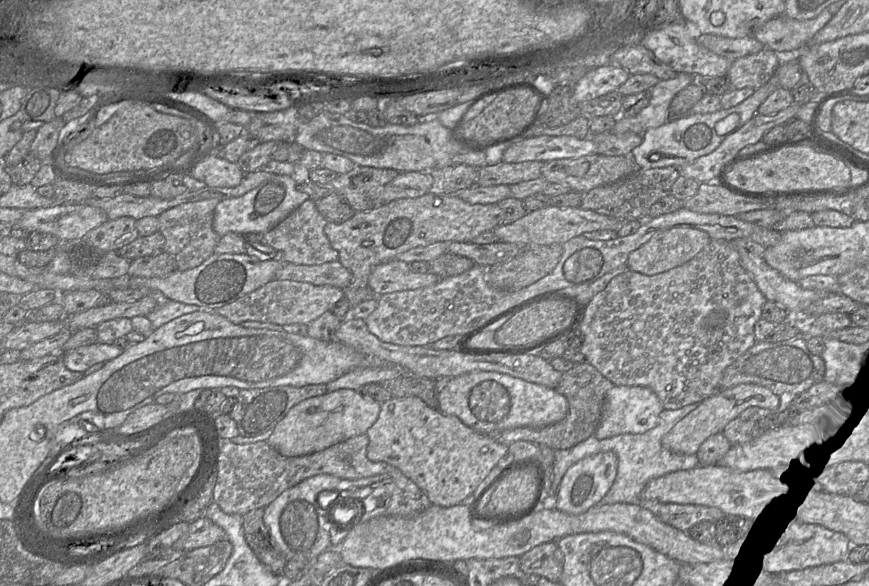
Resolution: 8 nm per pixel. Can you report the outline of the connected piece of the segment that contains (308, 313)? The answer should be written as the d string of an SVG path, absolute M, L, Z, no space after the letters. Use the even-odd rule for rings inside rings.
M272 279L258 289L219 308L209 311L225 317L234 324L259 321L277 325L308 325L338 302L343 290L330 285L314 285L308 282Z

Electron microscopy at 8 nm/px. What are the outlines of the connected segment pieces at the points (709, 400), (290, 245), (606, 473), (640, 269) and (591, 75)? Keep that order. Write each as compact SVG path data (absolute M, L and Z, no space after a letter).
M739 384L727 389L718 389L714 394L701 401L693 411L678 421L662 437L662 445L673 453L694 455L707 438L716 433L721 433L728 422L737 418L743 410L752 406L777 409L778 396L756 384Z
M307 199L275 227L264 233L261 242L279 252L279 259L282 262L301 265L319 265L336 261L338 259L338 253L333 249L324 233L324 227L327 222L317 210L315 201Z
M613 451L587 456L564 474L555 496L555 508L568 514L579 515L597 505L608 493L617 475L618 457Z
M678 225L655 231L642 245L628 255L626 268L645 275L655 275L679 266L699 253L709 242L710 236L689 225Z
M610 64L590 69L573 85L574 101L581 104L617 91L629 76L626 69Z

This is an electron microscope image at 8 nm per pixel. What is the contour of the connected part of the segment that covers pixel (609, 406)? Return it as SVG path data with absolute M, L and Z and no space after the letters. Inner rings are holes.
M614 385L606 393L603 416L595 436L598 439L605 439L625 433L644 433L657 425L663 409L658 396L649 387Z

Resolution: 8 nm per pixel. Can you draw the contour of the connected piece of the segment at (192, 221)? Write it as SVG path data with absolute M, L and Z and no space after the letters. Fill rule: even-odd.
M217 198L186 202L169 208L157 216L158 231L165 239L163 251L174 258L175 270L185 271L197 267L214 253L220 238L213 229L213 214L218 203Z

